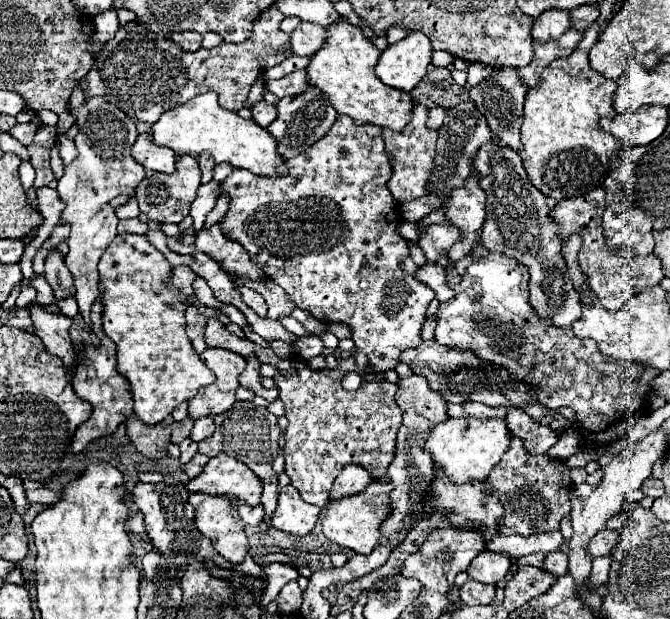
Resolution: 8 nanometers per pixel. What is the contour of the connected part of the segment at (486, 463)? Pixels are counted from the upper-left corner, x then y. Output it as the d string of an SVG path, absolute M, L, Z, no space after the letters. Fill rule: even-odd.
M449 418L441 424L435 426L427 440L427 452L439 464L445 474L449 476L451 482L463 484L471 478L475 480L487 480L489 472L499 464L501 456L509 448L511 434L507 430L507 424L503 418L489 418L489 420L479 420L479 418Z

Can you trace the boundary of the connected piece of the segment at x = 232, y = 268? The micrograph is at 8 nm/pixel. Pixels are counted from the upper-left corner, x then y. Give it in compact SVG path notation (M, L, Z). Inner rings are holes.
M219 224L211 226L209 230L201 230L193 246L181 244L176 237L168 238L167 245L170 250L181 255L205 252L213 260L221 262L227 272L241 274L251 280L263 280L259 264L251 264L251 258L247 256L245 248L241 244L235 244L233 240L227 240L227 236L223 236L223 232L219 230Z

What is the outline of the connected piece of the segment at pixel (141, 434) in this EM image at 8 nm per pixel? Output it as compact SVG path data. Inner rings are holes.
M131 416L125 426L127 426L127 436L135 444L135 448L145 454L151 460L157 460L167 454L167 444L169 444L169 434L171 434L171 422L173 416L167 416L161 424L155 426L145 426L139 418Z

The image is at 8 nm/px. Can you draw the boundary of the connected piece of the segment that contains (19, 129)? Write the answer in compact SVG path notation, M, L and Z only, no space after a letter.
M15 124L11 130L9 130L9 134L13 136L13 138L17 138L23 146L29 146L31 142L33 142L33 136L35 136L35 132L37 132L37 126L35 124Z

